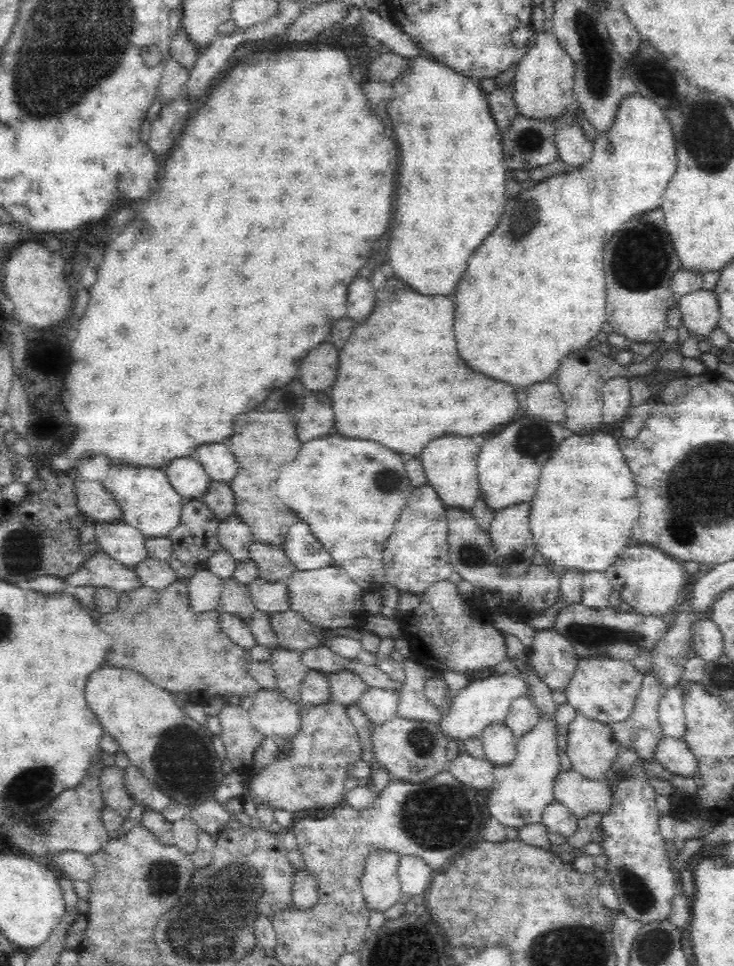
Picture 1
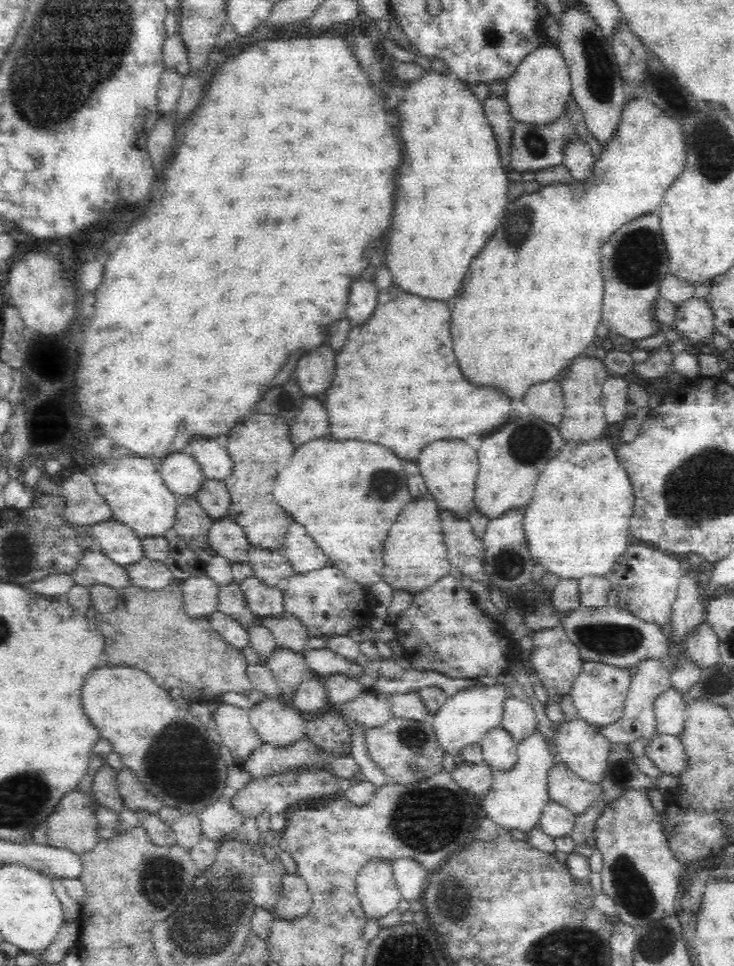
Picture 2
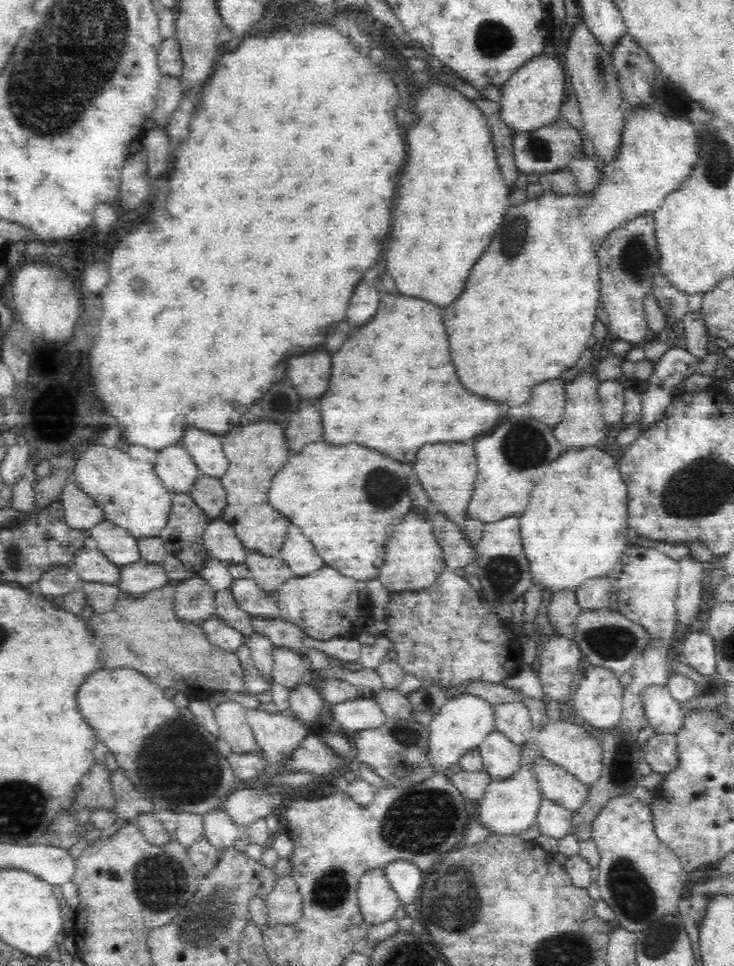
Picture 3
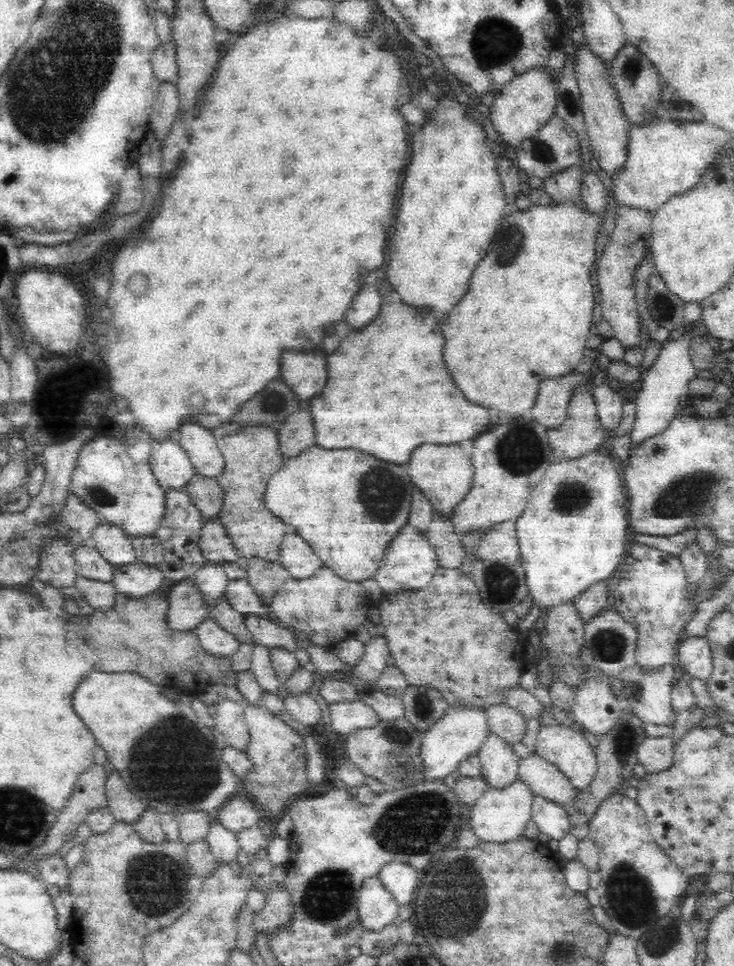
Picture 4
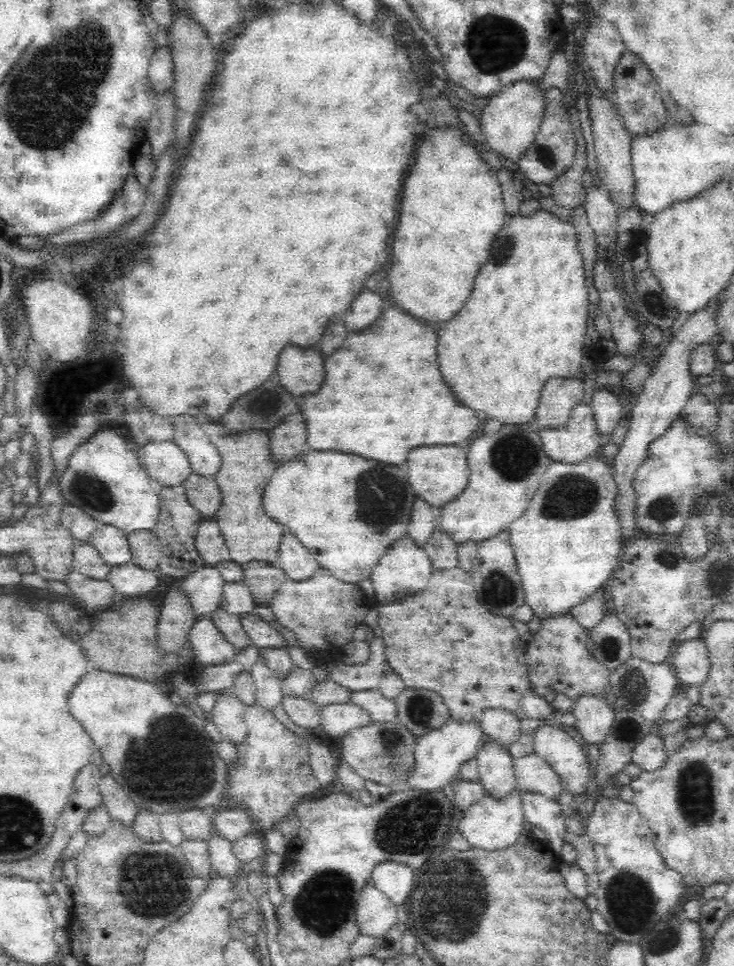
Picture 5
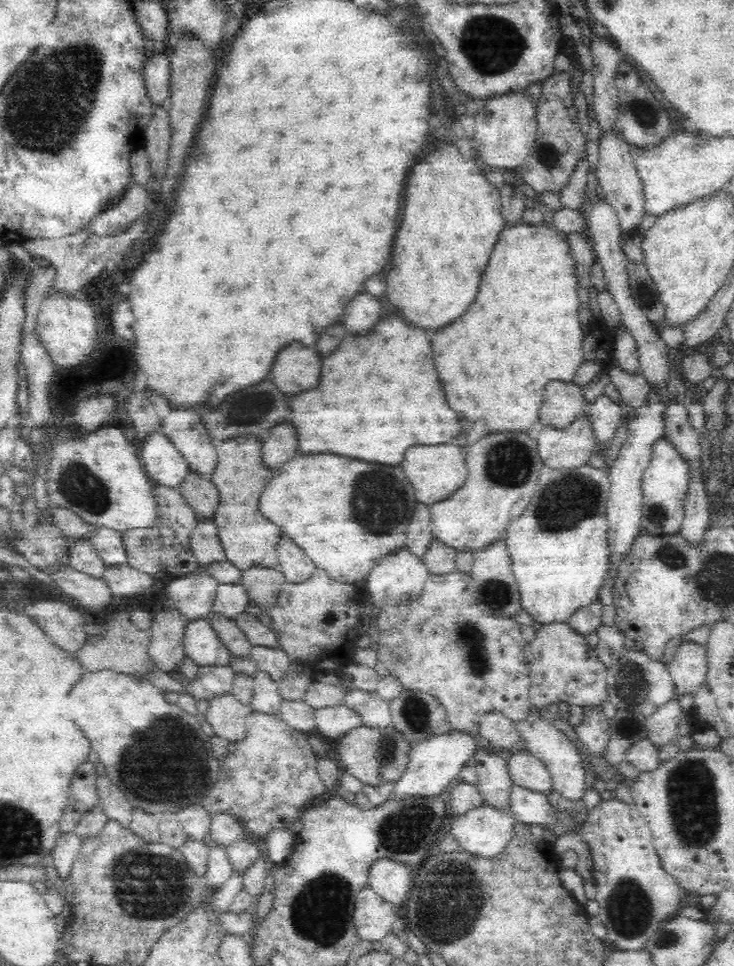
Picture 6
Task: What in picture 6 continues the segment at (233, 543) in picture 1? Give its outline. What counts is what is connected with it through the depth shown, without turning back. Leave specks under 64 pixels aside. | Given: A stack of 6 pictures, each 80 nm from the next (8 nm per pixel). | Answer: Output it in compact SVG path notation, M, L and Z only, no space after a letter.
M199 517L188 537L190 551L200 566L214 560L224 560L224 551L218 543L215 525L206 517Z

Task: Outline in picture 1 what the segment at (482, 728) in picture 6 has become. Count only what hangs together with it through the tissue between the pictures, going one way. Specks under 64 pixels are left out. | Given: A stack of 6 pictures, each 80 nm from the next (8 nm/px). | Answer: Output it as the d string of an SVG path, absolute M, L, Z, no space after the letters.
M522 694L510 700L503 723L518 740L528 734L536 726L539 719L536 706L525 694Z

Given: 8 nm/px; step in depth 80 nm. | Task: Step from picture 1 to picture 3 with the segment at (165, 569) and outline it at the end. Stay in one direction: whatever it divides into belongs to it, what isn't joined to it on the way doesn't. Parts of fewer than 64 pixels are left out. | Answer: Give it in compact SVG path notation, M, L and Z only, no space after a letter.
M139 559L137 563L121 565L114 580L120 592L136 598L167 584L167 576L159 563Z

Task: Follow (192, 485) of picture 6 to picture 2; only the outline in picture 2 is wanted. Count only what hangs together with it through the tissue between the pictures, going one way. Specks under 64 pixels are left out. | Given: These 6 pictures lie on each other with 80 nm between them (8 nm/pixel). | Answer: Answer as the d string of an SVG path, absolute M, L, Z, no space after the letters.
M205 477L193 497L213 519L218 520L226 515L228 508L229 491L223 480Z

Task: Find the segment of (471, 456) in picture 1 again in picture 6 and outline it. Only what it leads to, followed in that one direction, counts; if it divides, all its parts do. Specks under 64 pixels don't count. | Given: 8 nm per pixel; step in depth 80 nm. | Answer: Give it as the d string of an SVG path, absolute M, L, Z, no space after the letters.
M451 442L448 444L422 444L422 446L408 448L404 452L400 468L404 470L406 479L412 484L416 500L426 505L446 499L452 492L462 487L467 476L462 450Z

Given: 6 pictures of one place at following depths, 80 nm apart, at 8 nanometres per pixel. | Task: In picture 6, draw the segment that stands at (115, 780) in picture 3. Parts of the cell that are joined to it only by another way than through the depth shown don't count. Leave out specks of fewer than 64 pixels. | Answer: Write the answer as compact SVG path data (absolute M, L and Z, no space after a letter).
M105 774L96 776L94 790L98 797L97 804L102 807L106 818L116 821L122 828L127 828L133 806L124 793Z

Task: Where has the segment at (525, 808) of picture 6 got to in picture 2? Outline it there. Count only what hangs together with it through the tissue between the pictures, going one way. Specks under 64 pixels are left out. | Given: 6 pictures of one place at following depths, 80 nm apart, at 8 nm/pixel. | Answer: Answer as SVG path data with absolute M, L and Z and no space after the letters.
M546 800L537 825L553 839L571 834L576 813L552 800Z

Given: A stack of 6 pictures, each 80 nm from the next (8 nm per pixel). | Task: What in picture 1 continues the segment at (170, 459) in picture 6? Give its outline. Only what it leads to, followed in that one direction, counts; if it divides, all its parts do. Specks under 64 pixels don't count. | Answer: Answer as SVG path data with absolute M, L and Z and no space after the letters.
M190 455L176 456L161 469L170 487L183 499L199 498L211 480L200 462Z

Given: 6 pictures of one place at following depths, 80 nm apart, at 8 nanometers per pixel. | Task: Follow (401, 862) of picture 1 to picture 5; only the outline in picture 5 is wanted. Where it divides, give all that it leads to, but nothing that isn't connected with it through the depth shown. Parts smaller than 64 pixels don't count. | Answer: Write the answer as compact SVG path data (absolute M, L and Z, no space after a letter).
M382 860L372 867L369 882L395 905L405 905L417 870L394 860Z

